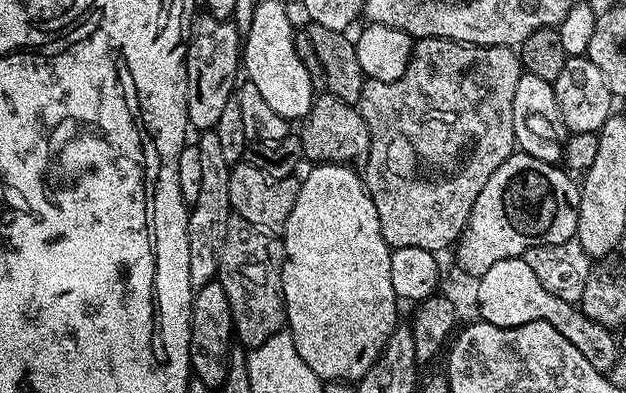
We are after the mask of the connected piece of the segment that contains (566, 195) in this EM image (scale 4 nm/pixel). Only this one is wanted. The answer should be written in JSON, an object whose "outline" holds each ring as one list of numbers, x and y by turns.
{"outline":[[516,150,514,155,497,165,493,177,485,181,485,189,477,193,477,201,473,201,469,221,457,240,459,249,455,257,459,261,460,269,468,271,472,277,478,277,492,268,497,261,522,257,534,246,561,245,575,237,579,216,579,183,570,178,572,176,562,166,529,157,520,150]]}

